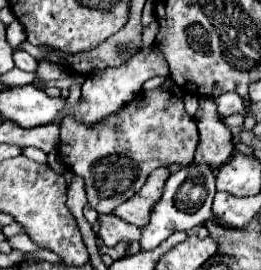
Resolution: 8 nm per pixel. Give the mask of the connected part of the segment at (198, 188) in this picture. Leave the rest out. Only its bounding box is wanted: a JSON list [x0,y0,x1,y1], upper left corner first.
[139,164,237,250]

